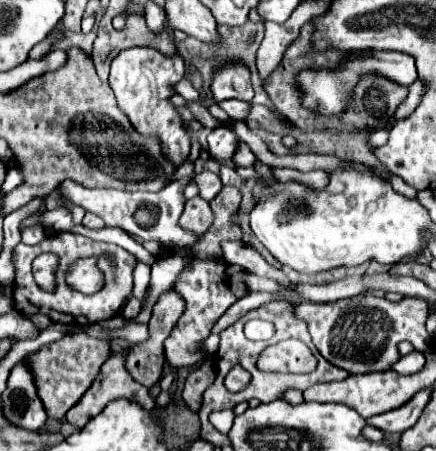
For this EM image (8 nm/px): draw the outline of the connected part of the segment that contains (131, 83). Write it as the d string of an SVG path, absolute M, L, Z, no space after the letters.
M130 47L116 55L110 67L110 87L114 89L118 107L132 121L134 129L142 137L156 139L162 147L162 155L168 161L182 163L190 155L190 137L188 129L178 113L178 109L170 103L170 97L176 95L174 85L184 77L184 59L180 55L168 57L158 49L150 47Z

